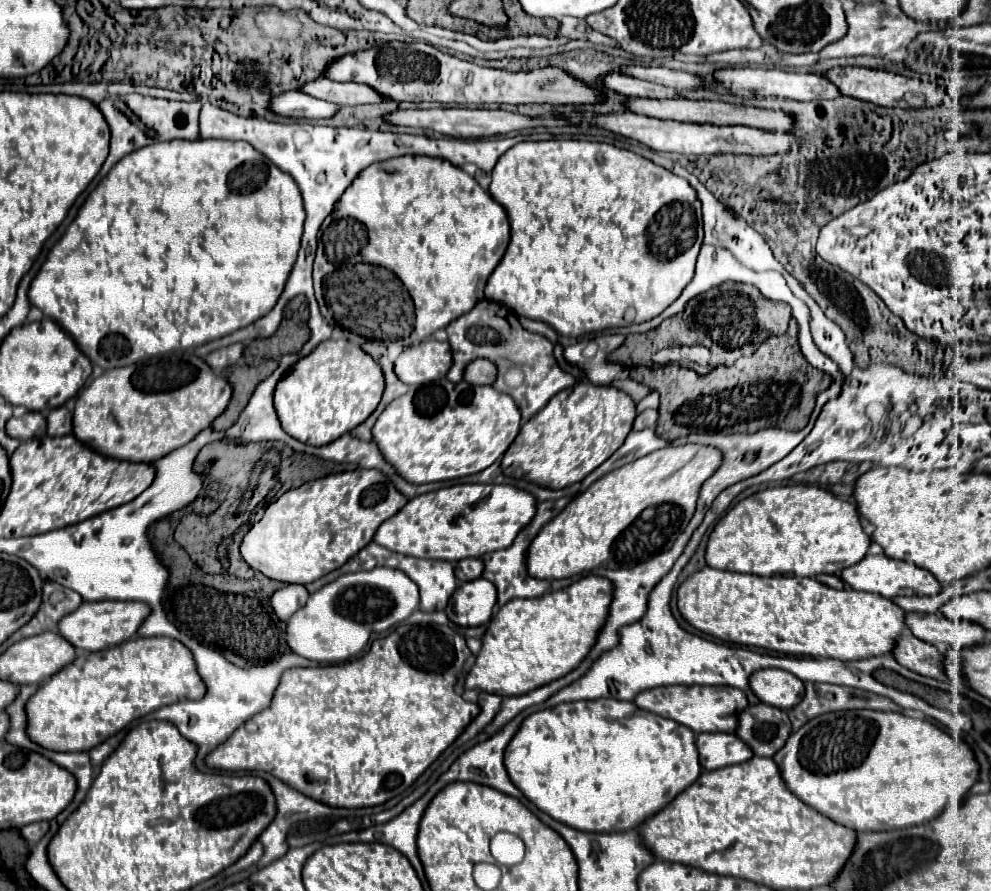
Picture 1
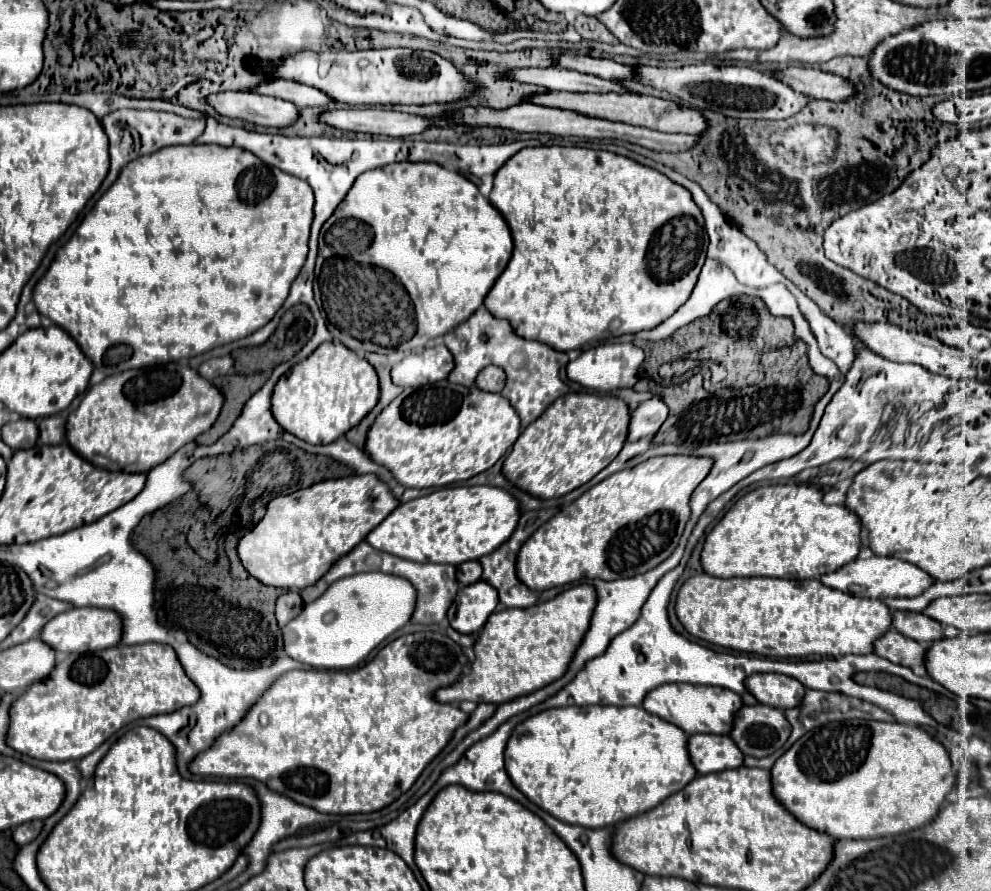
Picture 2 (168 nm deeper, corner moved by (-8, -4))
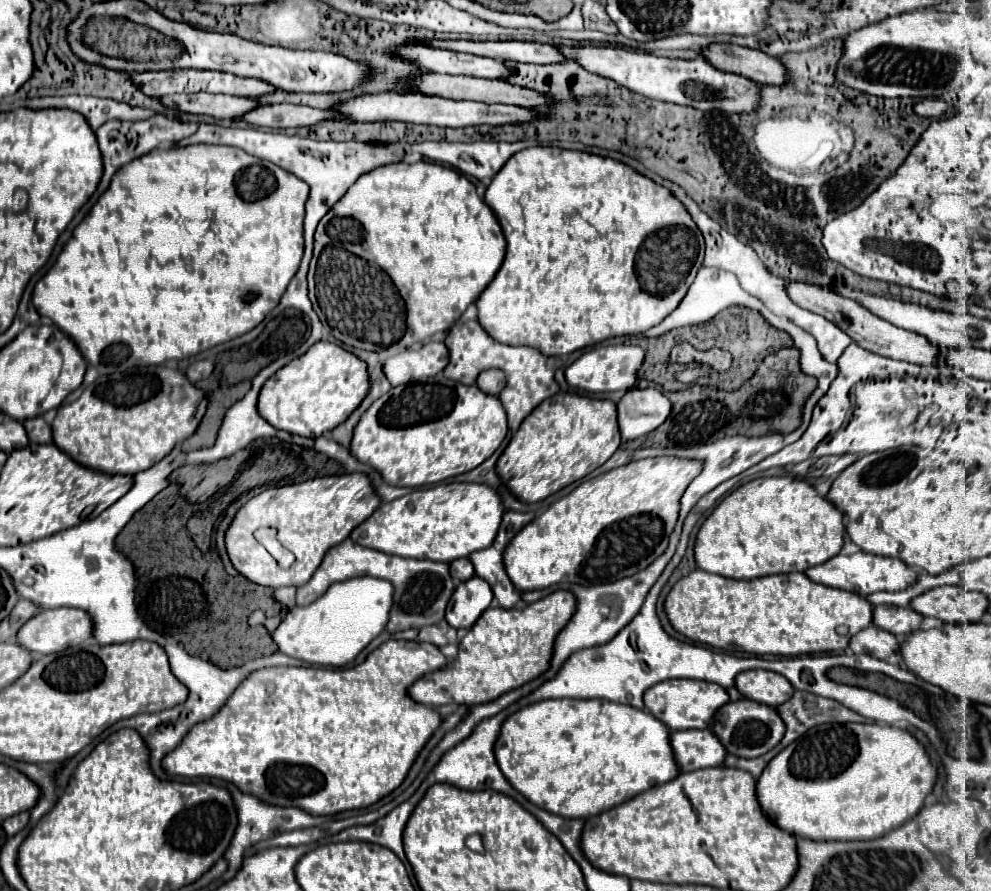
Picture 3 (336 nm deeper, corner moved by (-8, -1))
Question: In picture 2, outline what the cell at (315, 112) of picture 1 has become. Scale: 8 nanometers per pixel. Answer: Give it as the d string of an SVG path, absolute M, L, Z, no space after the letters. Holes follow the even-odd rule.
M217 92L207 96L207 104L213 106L221 116L239 118L259 126L283 128L299 118L299 108L295 104L251 92Z

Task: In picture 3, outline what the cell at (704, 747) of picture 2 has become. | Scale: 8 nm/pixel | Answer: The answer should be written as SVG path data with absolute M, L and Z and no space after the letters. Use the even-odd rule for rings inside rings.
M711 729L673 731L671 745L673 745L677 765L683 773L725 765L727 749L721 745L721 741Z

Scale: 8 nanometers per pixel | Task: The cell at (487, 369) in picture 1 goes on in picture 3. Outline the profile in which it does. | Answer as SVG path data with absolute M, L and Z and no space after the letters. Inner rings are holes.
M487 369L477 377L477 387L489 395L499 395L505 387L505 373L501 369Z

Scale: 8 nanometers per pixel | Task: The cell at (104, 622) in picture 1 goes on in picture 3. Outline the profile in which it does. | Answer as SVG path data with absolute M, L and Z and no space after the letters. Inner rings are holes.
M47 609L37 613L17 633L19 645L31 653L57 653L93 637L93 619L83 609Z

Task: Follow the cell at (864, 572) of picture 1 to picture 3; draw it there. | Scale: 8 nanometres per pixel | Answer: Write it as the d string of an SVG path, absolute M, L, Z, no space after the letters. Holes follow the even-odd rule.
M859 551L859 553L853 553L853 555L835 555L833 559L825 561L823 565L807 569L805 575L809 579L813 579L815 583L845 589L845 591L853 591L853 593L859 593L863 597L867 597L871 593L877 593L877 591L903 591L917 577L917 573L907 563L903 563L901 559L889 559L889 557L871 555L871 553L865 553L865 551Z

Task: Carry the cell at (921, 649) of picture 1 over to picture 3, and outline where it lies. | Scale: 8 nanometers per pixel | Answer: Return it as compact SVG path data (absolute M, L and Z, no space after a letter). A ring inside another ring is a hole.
M869 625L867 629L863 629L861 633L857 633L851 639L849 647L857 655L865 653L865 655L873 655L877 659L889 659L891 655L895 655L899 651L901 641L893 633L879 629L877 625Z

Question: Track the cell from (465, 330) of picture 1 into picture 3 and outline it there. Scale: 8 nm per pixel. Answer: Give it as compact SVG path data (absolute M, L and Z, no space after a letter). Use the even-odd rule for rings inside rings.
M477 319L453 325L451 331L447 333L445 345L449 349L449 365L445 367L443 375L455 381L461 381L463 385L475 383L477 375L489 367L503 369L507 375L507 385L499 394L499 399L507 411L508 424L510 430L516 431L521 425L521 421L547 397L555 395L559 391L559 385L555 381L555 369L559 367L561 359L559 357L545 357L539 349L533 347L513 347L495 341ZM549 361L549 367L547 367Z

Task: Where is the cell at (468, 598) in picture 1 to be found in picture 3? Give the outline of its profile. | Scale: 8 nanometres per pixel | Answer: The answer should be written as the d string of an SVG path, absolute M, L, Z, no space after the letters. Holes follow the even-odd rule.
M471 577L457 585L449 609L447 609L447 623L455 629L469 629L481 617L481 613L491 605L493 591L487 581L481 577Z

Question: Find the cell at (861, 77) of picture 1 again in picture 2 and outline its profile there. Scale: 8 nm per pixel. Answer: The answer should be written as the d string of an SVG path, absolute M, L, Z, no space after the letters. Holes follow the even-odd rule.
M789 66L785 70L775 70L771 72L777 80L783 84L789 84L795 92L801 92L809 98L817 100L833 100L833 102L843 102L853 96L853 86L843 80L841 76L821 72L817 68L795 68Z

